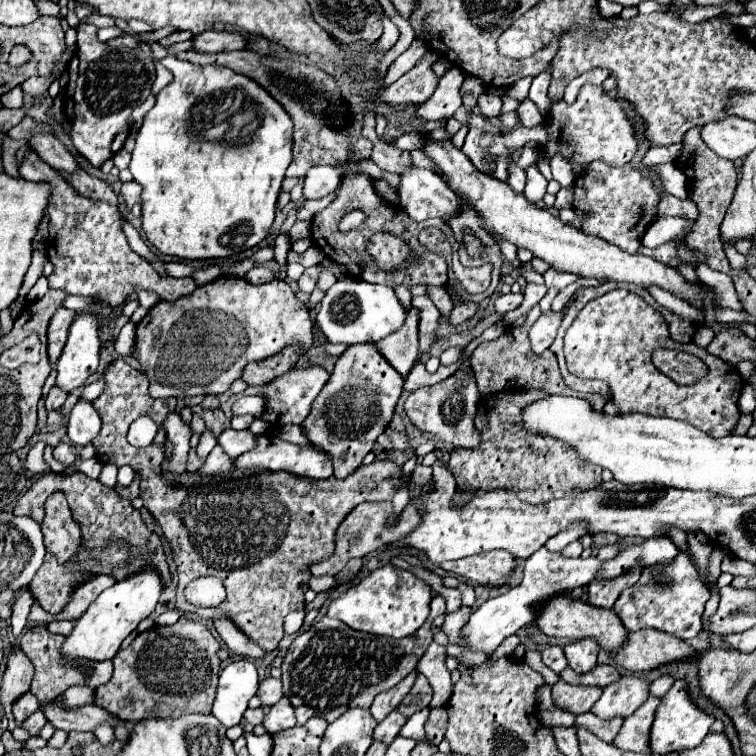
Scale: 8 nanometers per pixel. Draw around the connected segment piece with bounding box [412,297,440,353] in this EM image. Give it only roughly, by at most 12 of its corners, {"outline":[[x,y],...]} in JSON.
{"outline":[[414,297],[420,311],[420,351],[428,353],[440,319],[438,309],[426,297]]}

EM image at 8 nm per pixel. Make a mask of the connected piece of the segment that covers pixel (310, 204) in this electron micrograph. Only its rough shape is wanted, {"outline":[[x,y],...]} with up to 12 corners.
{"outline":[[336,191],[318,201],[306,201],[298,211],[298,219],[312,219],[316,211],[334,201]]}

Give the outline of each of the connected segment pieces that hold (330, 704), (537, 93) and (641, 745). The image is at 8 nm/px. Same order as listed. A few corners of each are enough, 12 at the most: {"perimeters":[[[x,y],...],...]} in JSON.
{"perimeters":[[[446,611],[404,639],[326,615],[290,645],[284,695],[298,725],[370,709],[432,643]],[[550,69],[538,73],[530,87],[530,99],[546,117]],[[660,699],[646,703],[622,723],[618,749],[648,753],[652,715]]]}

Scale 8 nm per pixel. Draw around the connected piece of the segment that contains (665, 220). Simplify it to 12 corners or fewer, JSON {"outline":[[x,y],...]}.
{"outline":[[656,217],[644,247],[658,247],[688,235],[694,223],[680,217]]}

